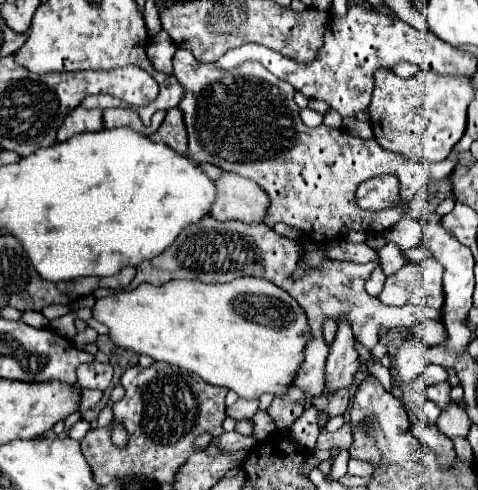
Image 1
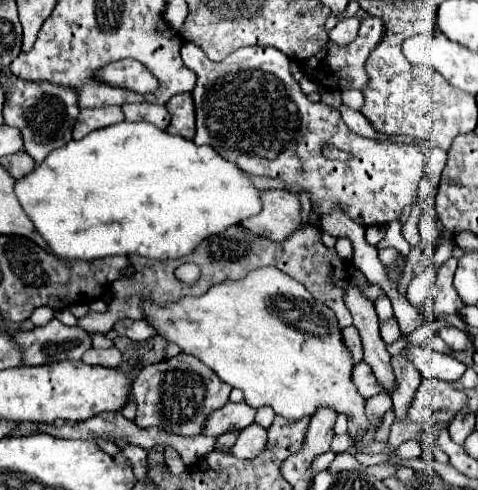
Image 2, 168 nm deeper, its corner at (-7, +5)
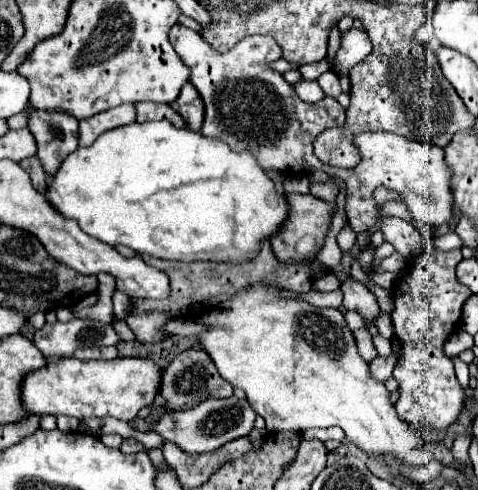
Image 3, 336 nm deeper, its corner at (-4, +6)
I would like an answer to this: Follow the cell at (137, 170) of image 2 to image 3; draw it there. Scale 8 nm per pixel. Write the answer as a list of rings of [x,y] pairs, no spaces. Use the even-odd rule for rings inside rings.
[[[146,121],[146,123],[122,125],[122,127],[116,127],[116,129],[102,133],[90,147],[78,147],[74,153],[70,153],[62,161],[60,171],[56,171],[56,175],[48,179],[48,189],[44,189],[44,197],[60,215],[64,215],[66,219],[74,219],[82,231],[86,231],[88,235],[92,235],[112,247],[126,245],[140,255],[150,255],[150,257],[158,257],[158,259],[176,259],[176,261],[198,261],[198,259],[204,259],[204,261],[208,261],[208,259],[210,261],[246,261],[246,259],[252,259],[260,249],[260,241],[274,235],[288,215],[284,195],[266,177],[266,173],[256,163],[256,159],[250,151],[234,153],[220,139],[204,137],[204,135],[188,131],[188,129],[176,129],[168,121]]]

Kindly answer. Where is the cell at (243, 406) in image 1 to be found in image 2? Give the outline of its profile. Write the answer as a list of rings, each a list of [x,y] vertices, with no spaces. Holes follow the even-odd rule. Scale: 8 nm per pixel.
[[[227,402],[223,408],[213,410],[205,420],[203,434],[205,436],[221,436],[227,430],[243,430],[255,422],[255,410],[251,410],[245,402]]]

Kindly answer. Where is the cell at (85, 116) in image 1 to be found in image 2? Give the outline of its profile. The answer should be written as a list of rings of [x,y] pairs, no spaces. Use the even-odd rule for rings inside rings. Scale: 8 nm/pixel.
[[[105,106],[105,108],[95,108],[95,110],[81,110],[75,128],[73,128],[73,140],[81,140],[93,130],[119,124],[123,122],[123,110],[119,106]]]

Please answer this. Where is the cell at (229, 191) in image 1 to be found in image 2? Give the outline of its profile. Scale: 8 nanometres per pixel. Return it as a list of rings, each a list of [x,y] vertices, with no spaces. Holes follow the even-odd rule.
[[[263,190],[263,210],[255,218],[247,218],[243,226],[257,236],[273,242],[285,242],[305,224],[301,220],[301,202],[289,190]]]

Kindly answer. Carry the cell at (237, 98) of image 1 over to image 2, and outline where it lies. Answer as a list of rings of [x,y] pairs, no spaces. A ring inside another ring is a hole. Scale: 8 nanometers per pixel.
[[[183,42],[181,56],[185,66],[197,74],[197,84],[191,92],[197,112],[197,134],[193,138],[197,144],[215,146],[219,154],[233,158],[233,162],[237,162],[247,174],[281,178],[295,194],[307,190],[313,204],[319,204],[321,216],[329,214],[337,204],[341,204],[355,222],[363,226],[383,226],[399,220],[401,212],[415,204],[417,186],[427,164],[423,148],[417,144],[373,140],[351,132],[335,108],[323,102],[311,102],[301,92],[299,84],[291,78],[291,60],[283,52],[269,46],[247,46],[235,50],[221,62],[213,62],[197,44]],[[323,144],[333,144],[339,150],[349,152],[353,158],[349,162],[327,160],[321,152]]]

